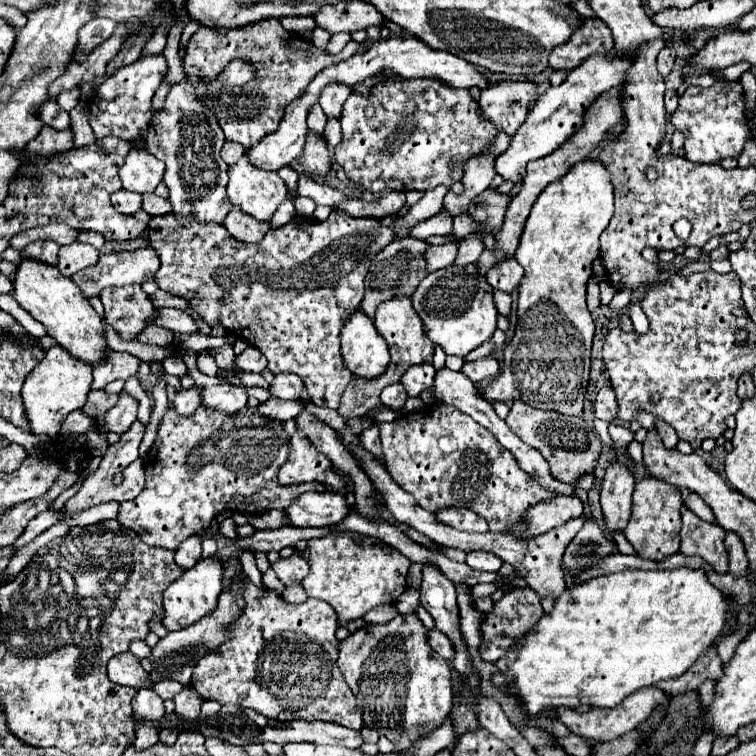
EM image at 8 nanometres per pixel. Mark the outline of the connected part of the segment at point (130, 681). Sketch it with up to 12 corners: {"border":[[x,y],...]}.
{"border":[[128,651],[112,657],[108,677],[116,685],[152,689],[152,679]]}

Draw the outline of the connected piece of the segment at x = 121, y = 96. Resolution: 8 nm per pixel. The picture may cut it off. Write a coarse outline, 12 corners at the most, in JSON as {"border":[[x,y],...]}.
{"border":[[142,55],[116,69],[88,101],[90,127],[146,135],[166,59]]}

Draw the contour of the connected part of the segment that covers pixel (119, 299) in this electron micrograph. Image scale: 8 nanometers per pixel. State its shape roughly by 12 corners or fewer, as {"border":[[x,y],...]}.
{"border":[[142,285],[102,291],[104,323],[124,341],[156,315]]}

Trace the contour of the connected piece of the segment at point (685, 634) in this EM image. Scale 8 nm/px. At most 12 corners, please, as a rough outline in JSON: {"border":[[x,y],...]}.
{"border":[[706,569],[566,589],[496,661],[530,715],[678,677],[734,601]]}

